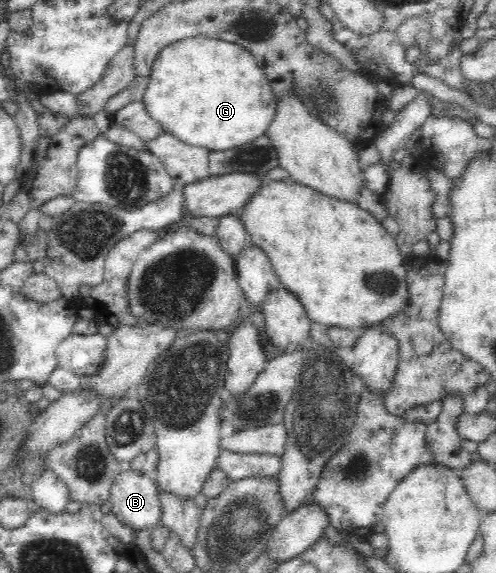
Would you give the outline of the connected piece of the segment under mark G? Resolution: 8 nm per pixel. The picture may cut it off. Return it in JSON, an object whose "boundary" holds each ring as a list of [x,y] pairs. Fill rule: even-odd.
{"boundary":[[[191,35],[167,43],[157,53],[147,79],[142,101],[149,116],[162,126],[164,132],[191,146],[213,151],[247,144],[265,134],[274,115],[276,96],[269,79],[257,66],[254,56],[234,42],[209,38],[207,35]]]}

